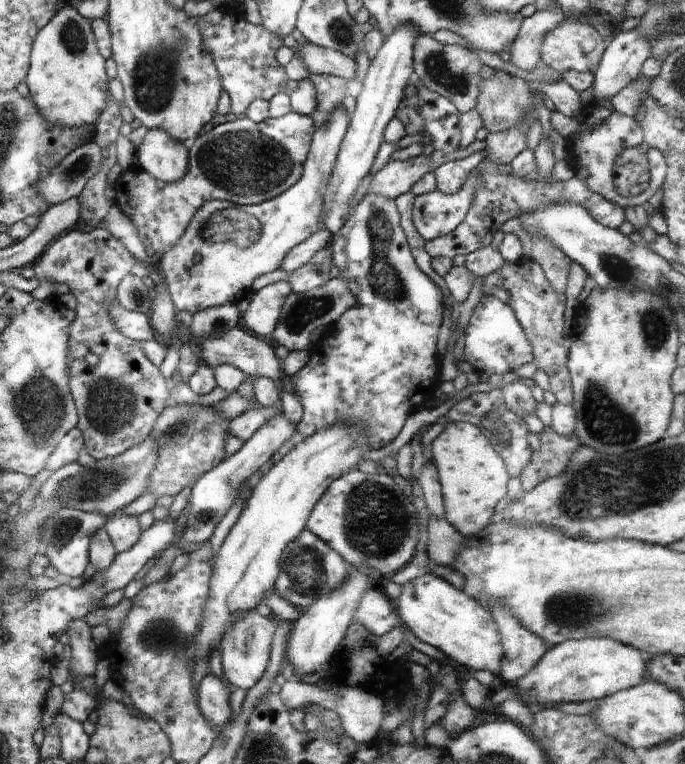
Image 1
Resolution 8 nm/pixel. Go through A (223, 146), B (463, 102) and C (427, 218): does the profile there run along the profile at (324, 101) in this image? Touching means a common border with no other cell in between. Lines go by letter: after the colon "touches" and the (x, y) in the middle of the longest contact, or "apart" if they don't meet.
A: touches (313, 122)
B: apart
C: apart

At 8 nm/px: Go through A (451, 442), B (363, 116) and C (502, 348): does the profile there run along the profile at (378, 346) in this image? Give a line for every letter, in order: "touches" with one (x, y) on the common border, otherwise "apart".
A: apart
B: touches (338, 231)
C: apart

